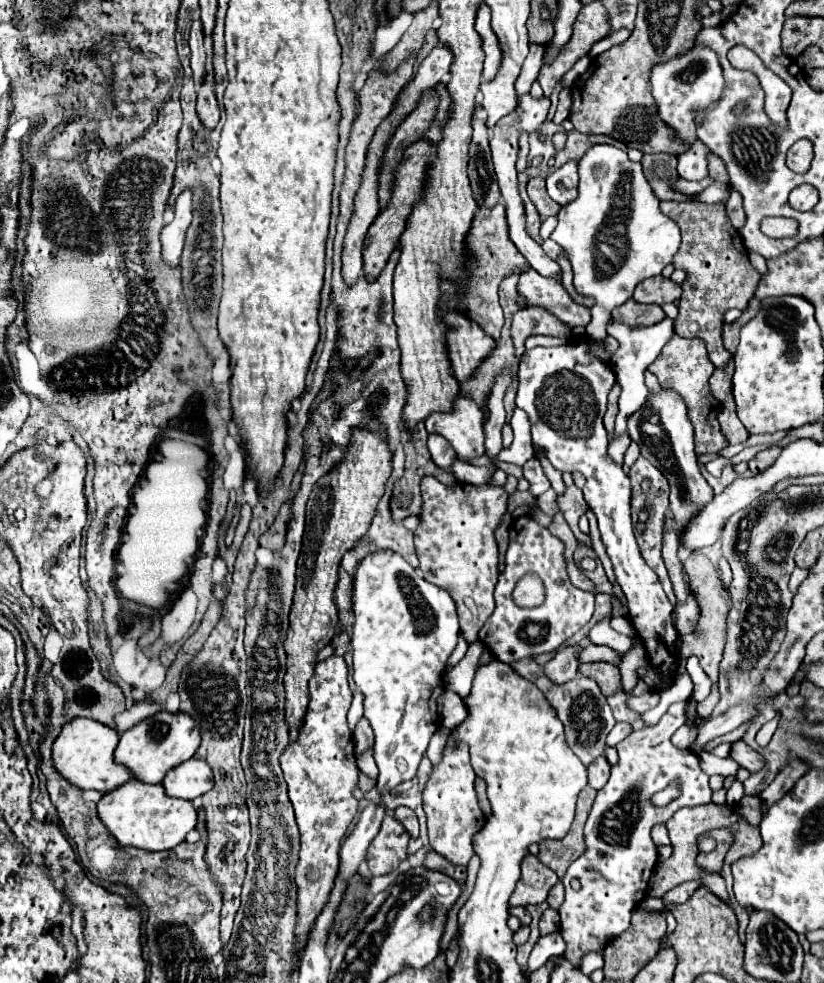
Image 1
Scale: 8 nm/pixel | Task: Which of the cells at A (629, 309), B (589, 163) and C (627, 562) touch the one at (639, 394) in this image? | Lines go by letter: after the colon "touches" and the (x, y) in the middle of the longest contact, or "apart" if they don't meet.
A: touches (637, 326)
B: touches (606, 325)
C: touches (612, 371)

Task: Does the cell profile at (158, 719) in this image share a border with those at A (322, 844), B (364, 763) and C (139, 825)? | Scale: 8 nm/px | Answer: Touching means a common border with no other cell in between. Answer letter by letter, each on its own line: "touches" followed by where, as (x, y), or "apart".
A: apart
B: apart
C: touches (146, 782)

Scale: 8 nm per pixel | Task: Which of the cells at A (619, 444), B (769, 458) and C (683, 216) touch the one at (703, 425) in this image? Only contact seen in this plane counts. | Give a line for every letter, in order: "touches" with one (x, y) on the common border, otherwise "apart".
A: apart
B: apart
C: touches (703, 343)

